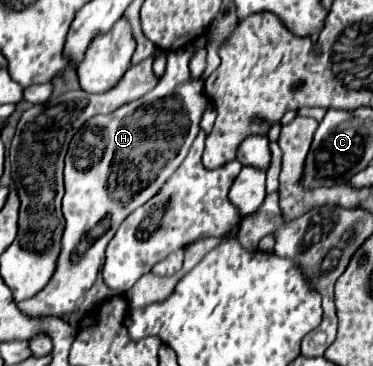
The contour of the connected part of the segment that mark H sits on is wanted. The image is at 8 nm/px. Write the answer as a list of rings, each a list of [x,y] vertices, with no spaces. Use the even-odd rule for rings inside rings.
[[[199,37],[191,39],[191,43],[179,51],[169,51],[167,69],[153,91],[109,115],[89,119],[73,137],[65,157],[65,231],[57,271],[43,291],[21,301],[23,315],[41,319],[65,317],[77,311],[87,313],[97,307],[99,301],[117,295],[109,291],[101,279],[105,247],[121,221],[163,187],[187,157],[193,139],[201,131],[199,123],[207,109],[207,95],[203,83],[191,79],[189,59],[203,47],[205,41]],[[75,165],[87,165],[89,169],[77,169]],[[111,195],[121,195],[121,203]]]

